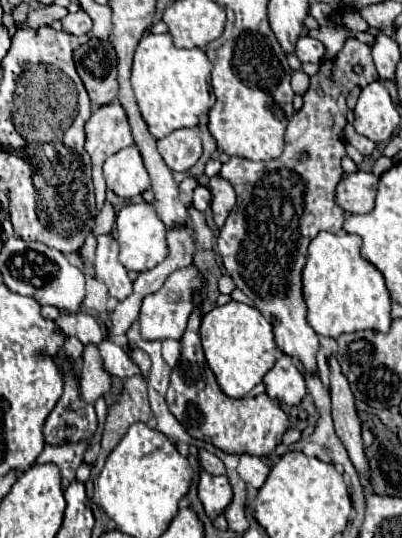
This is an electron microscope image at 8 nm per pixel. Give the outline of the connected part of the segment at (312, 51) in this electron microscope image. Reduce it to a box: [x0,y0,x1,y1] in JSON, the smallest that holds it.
[295,35,325,63]

